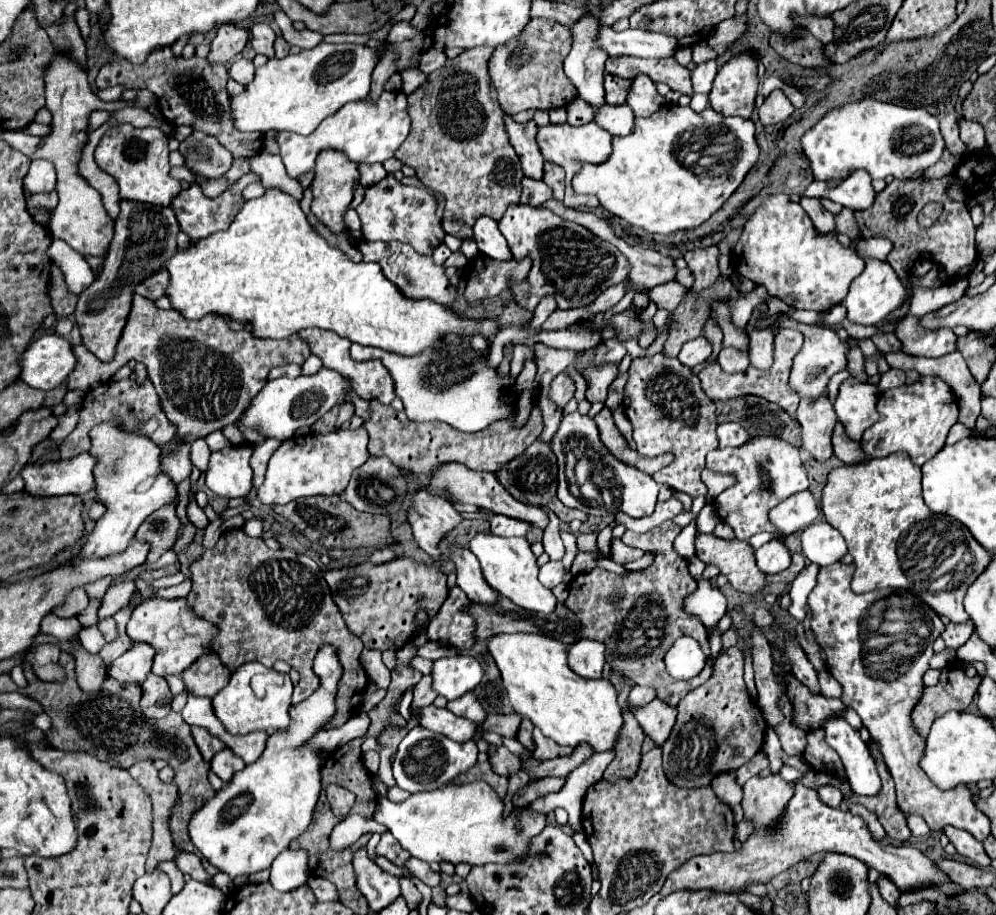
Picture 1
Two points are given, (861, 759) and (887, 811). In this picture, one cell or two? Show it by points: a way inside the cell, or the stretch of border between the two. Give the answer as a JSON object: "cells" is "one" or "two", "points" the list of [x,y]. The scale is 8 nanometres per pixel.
{"cells":"two","points":[[851,791],[855,791],[857,794],[863,796],[874,796],[881,791],[881,779],[879,773],[877,772],[875,761],[873,760],[871,754]]}

